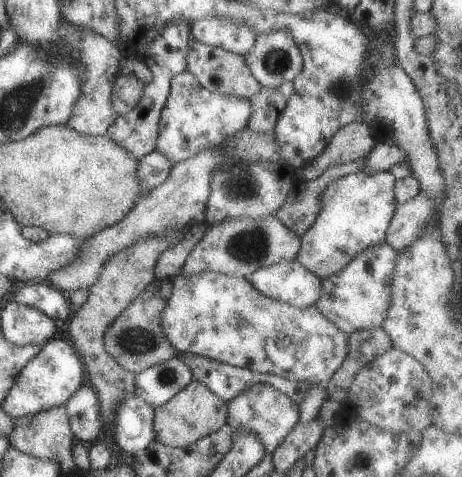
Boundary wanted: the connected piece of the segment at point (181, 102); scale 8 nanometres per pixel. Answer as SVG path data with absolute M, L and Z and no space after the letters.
M179 73L172 78L170 93L161 111L155 150L174 164L193 158L205 149L219 146L228 136L244 129L252 112L249 98L212 93L202 87L192 73Z

